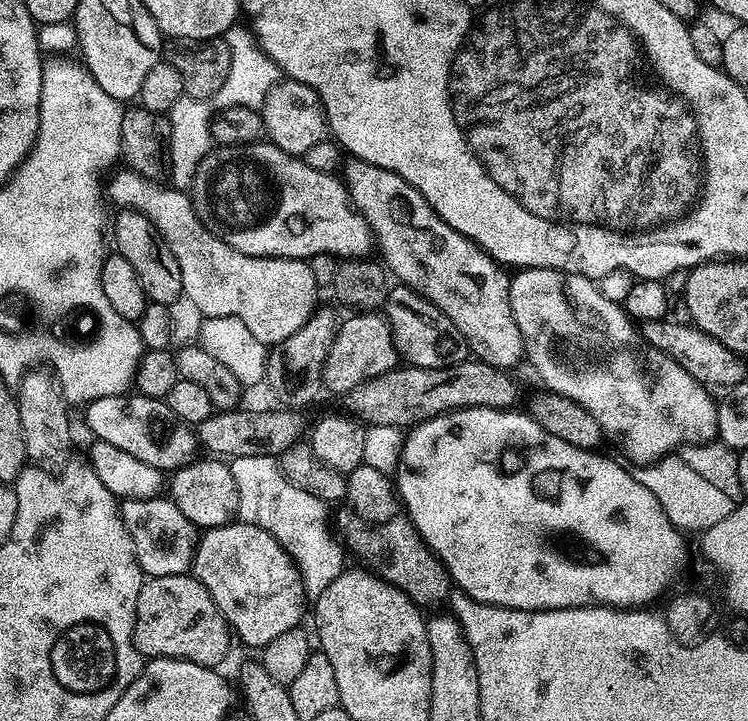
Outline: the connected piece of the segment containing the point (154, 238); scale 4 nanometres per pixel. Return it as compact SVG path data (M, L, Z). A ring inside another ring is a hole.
M120 210L115 213L116 221L110 224L110 240L116 243L115 251L130 266L134 266L134 274L138 274L138 282L142 282L142 290L146 290L149 301L153 304L175 305L176 299L184 296L182 286L182 270L178 270L178 262L174 254L170 254L170 246L166 246L156 227L147 220L142 212Z

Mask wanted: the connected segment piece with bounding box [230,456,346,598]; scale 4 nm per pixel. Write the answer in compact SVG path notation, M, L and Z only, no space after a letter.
M276 456L238 457L230 467L238 486L239 519L273 536L296 564L305 597L320 596L346 570L346 548L330 523L329 505L288 481Z

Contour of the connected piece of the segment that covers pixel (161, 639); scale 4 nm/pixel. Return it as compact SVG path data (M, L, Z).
M154 576L145 579L138 594L132 641L145 658L189 660L216 668L234 645L234 633L224 621L214 598L210 598L206 586L202 586L195 576Z

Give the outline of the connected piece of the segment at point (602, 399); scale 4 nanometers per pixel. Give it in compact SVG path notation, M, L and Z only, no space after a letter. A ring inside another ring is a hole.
M522 268L515 275L508 282L508 297L514 322L518 322L522 334L527 363L532 363L547 391L578 402L592 414L601 433L607 439L609 436L636 466L654 464L684 445L711 444L717 439L718 404L712 401L711 391L686 374L672 356L650 346L623 307L596 289L597 281L553 268Z

